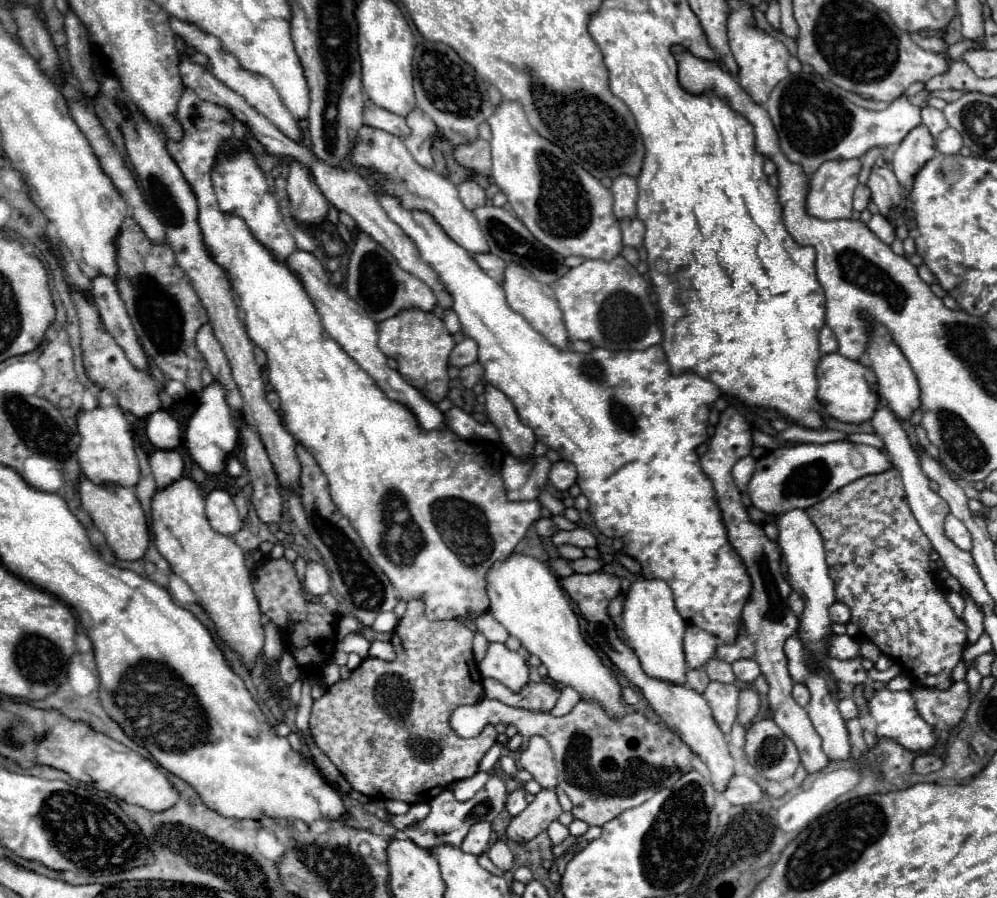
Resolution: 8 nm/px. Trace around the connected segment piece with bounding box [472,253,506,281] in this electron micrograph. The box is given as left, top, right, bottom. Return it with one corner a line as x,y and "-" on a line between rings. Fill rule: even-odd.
480,253
480,255
472,255
474,261
482,267
484,273
488,273
492,279
496,281
502,281
502,273
504,273
504,261
498,257
498,255
492,255
492,253

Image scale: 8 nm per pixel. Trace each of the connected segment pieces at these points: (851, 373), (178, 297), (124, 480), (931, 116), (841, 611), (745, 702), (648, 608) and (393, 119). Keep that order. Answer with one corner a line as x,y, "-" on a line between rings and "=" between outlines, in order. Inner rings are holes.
828,353
818,361
816,379
818,379
818,401
824,405
830,417
844,423
864,423
872,419
878,403
878,393
876,393
878,383
870,367
862,365
860,361
846,359
838,353
=
132,217
124,219
114,245
118,265
116,287
146,357
152,359
168,379
184,383
190,393
200,393
204,387
200,371
206,367
206,361
196,349
194,337
208,317
188,275
178,267
172,249
168,245
150,243
=
116,405
96,407
92,411
78,411
76,429
80,435
78,463
82,473
94,483
118,483
122,487
132,487
138,483
140,468
134,453
134,435
128,417
=
930,105
922,107
922,123
930,129
930,133
932,133
934,137
936,137
942,129
946,129
946,127
948,127
948,123
946,123
946,119
944,119
942,111
938,111
938,109
930,107
=
832,603
830,605
830,619
834,621
834,623
848,623
850,621
850,611
848,611
848,607
844,605
844,603
=
742,689
740,699
738,699
738,721
744,727
748,727
752,723
752,719
756,717
758,707
760,707
758,693
754,689
=
642,577
630,585
622,611
622,631
628,645
638,655
638,661
648,677
680,685
686,681
688,665
684,661
684,651
682,651
686,621
676,611
672,589
666,585
666,581
=
370,101
364,107
364,123
372,125
376,129
384,129
384,131
388,131
392,135
398,135
398,137
404,137
404,135
410,133
404,117
400,117
396,113
390,113
390,111
384,111
382,107
376,107

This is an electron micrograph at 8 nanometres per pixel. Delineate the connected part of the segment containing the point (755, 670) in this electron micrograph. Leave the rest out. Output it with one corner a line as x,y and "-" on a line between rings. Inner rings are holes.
740,659
732,663
732,669
734,669
736,679
744,683
754,683
754,679
760,675
760,665
754,659

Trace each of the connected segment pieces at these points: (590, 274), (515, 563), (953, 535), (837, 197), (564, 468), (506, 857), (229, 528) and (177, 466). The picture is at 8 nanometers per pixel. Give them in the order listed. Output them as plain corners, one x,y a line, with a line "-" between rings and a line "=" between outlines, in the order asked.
618,255
612,261
596,261
586,259
582,265
572,267
564,279
558,279
556,283
550,283
560,311
562,321
566,325
570,339
588,341
594,347
606,347
606,349
648,349
652,345
658,345
662,341
662,331
658,327
658,311
648,299
648,283
646,279
632,267
622,255
=
512,553
508,559
494,563
486,575
486,593
492,617
502,623
512,637
518,637
528,653
546,665
548,677
554,683
570,685
582,693
582,699
602,703
612,717
622,717
632,711
630,705
622,703
616,677
602,665
596,651
584,643
570,599
542,561
524,553
=
952,513
946,515
944,529
946,529
948,539
950,539
956,547
960,547
962,551
970,551
970,549
972,549
972,537
970,537
968,529
966,529
964,523
962,523
960,519
956,519
=
828,161
810,177
806,213
818,219
850,219
860,161
=
556,461
550,469
548,479
558,491
566,491
576,483
576,467
568,461
=
498,839
490,849
488,849
488,857
492,859
492,863
502,869
502,871
508,871
512,869
512,851
508,849
506,841
504,839
=
214,489
206,497
206,517
214,531
222,535
234,535
242,527
242,519
238,515
238,509
224,489
=
156,449
154,453
150,453
150,469
154,473
156,485
162,489
182,477
184,461
172,449

